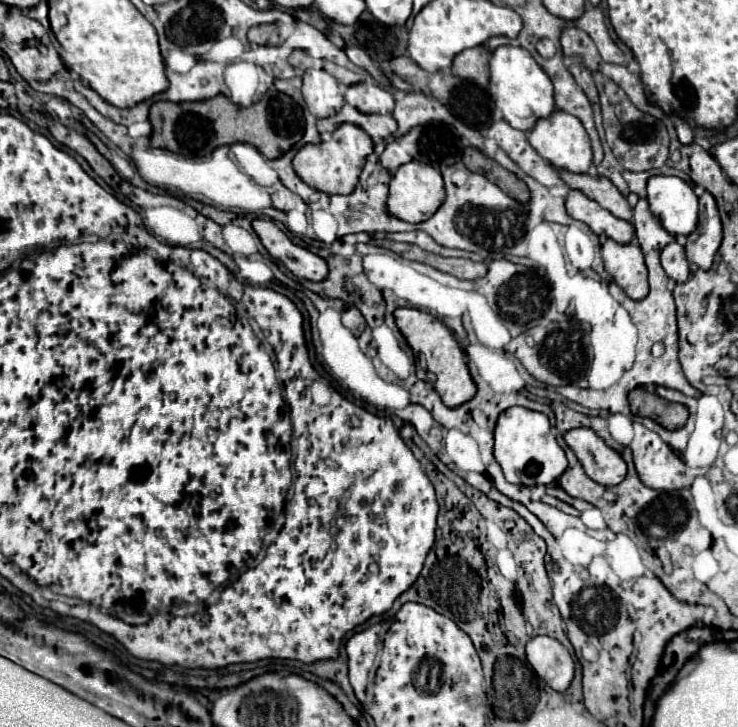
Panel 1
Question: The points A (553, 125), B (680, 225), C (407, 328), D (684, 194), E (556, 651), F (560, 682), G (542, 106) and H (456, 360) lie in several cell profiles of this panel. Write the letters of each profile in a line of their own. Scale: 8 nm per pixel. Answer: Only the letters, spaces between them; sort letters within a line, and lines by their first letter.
A
B D
C H
E F
G

